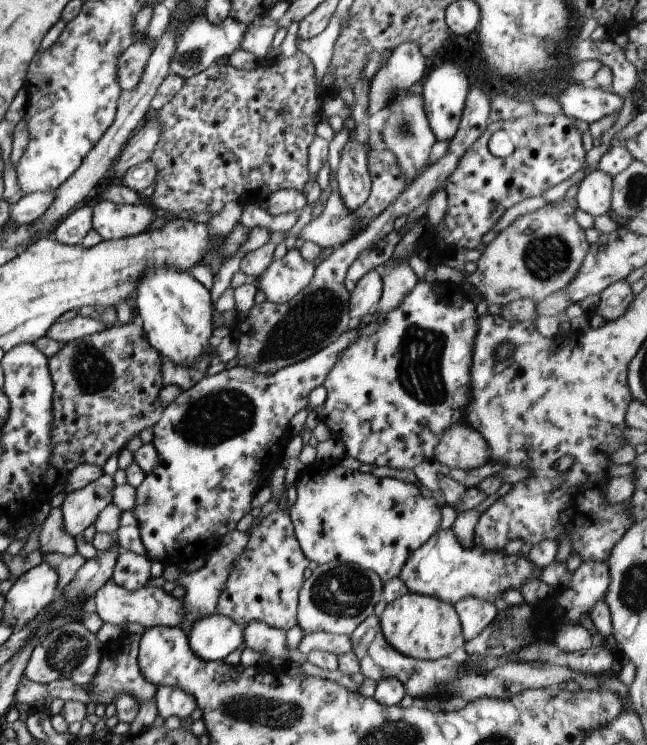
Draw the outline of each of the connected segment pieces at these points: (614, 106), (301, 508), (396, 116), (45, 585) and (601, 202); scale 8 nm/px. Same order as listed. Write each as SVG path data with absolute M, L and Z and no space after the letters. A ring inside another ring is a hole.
M570 82L570 86L558 94L557 102L567 117L591 124L614 113L622 112L624 100L611 89L604 90L594 83L582 85Z
M315 460L295 480L297 499L290 508L296 538L306 558L319 565L347 562L372 570L383 583L399 577L408 557L440 531L441 506L421 494L420 484L377 478Z
M414 93L404 94L404 100L398 100L390 106L390 118L381 132L385 148L390 150L402 170L402 174L411 182L412 178L419 177L424 170L428 170L430 162L430 150L437 141L427 114L424 112L424 103L421 95Z
M43 562L22 574L6 593L1 623L13 631L30 624L54 601L56 584L56 568Z
M596 168L579 184L577 206L593 218L603 216L611 209L612 190L612 177Z

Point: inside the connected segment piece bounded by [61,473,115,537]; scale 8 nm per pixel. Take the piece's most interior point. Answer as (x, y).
(81, 507)

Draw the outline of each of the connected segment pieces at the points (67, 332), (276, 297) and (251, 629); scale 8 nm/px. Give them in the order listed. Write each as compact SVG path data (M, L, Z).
M77 315L75 318L65 322L55 322L46 332L46 336L53 341L72 342L78 341L94 333L99 333L106 328L110 328L112 324L94 320L94 318L86 318Z
M291 248L282 259L273 259L272 264L264 270L264 274L258 279L258 289L264 292L266 301L274 304L284 304L291 301L299 292L302 292L314 276L316 263L310 262L302 257L300 250Z
M252 621L244 629L244 646L262 653L265 658L284 658L288 662L285 630Z

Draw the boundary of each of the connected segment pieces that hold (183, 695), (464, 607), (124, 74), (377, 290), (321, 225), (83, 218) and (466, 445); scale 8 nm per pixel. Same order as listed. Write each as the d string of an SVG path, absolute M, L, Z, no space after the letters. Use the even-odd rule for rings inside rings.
M157 686L154 702L158 714L164 719L170 716L176 716L180 720L186 719L197 707L192 694L180 688L166 688L166 686Z
M464 598L455 604L455 609L467 641L480 636L498 614L498 604L480 598Z
M134 42L124 50L118 62L118 84L123 90L134 90L142 78L146 62L154 45L147 42Z
M371 270L358 281L348 300L350 329L360 326L362 318L377 308L382 289L383 280L380 270Z
M338 181L330 182L331 193L326 206L320 216L313 218L302 230L298 238L306 242L314 242L321 248L337 249L352 240L365 229L353 212L350 212L342 199L338 188Z
M80 205L54 227L50 238L65 245L80 245L80 241L93 229L92 207Z
M464 422L444 430L434 458L451 469L476 470L491 461L492 450L484 437Z

